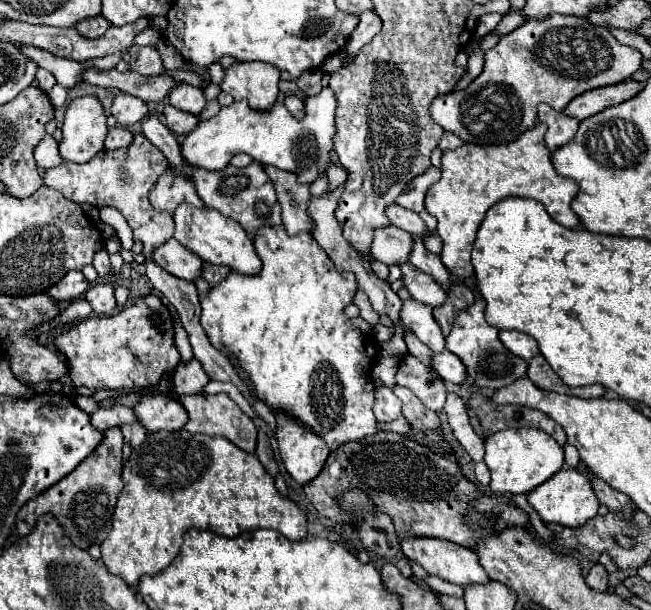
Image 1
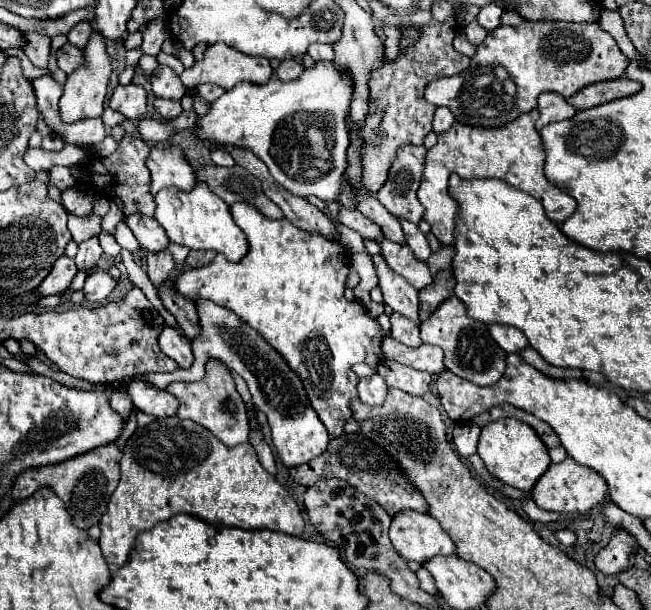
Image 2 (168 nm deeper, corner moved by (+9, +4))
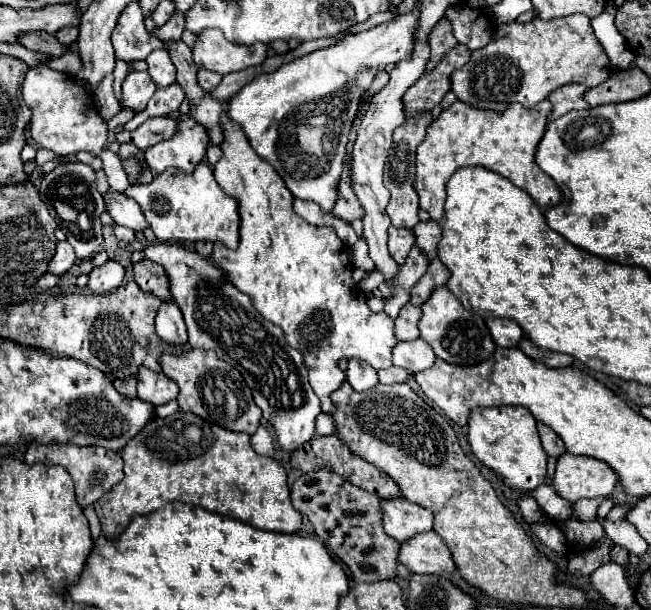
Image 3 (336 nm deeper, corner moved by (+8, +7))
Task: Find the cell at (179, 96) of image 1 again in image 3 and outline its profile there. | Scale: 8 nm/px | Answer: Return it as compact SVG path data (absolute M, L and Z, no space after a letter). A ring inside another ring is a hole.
M164 49L152 51L152 53L146 57L146 63L148 63L148 73L150 73L150 77L154 79L154 83L156 83L160 89L162 89L162 87L168 87L170 83L176 81L174 65L170 63L170 57L166 55Z

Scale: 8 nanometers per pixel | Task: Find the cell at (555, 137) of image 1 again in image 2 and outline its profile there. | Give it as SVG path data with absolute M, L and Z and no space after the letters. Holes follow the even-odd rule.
M543 92L539 96L539 102L537 102L537 110L539 110L539 120L537 120L537 130L541 130L545 124L551 124L551 122L561 122L561 120L567 120L575 114L575 108L567 104L565 98L561 98L559 94L553 94L553 92Z

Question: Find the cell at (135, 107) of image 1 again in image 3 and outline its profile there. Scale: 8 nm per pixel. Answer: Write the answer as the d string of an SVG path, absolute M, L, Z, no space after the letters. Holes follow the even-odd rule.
M130 71L122 83L124 107L134 111L144 111L154 91L156 91L156 83L148 75L148 71Z

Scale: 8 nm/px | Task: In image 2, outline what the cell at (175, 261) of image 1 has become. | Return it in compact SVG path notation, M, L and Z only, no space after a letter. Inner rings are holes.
M131 214L125 218L125 222L131 228L131 232L135 234L135 238L139 240L143 250L147 250L151 254L159 254L159 252L165 252L169 248L169 244L171 244L169 236L155 218Z

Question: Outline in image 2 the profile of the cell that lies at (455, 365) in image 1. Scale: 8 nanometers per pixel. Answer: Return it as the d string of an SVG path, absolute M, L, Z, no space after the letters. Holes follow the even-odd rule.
M387 336L387 338L383 338L381 350L383 350L385 360L395 360L399 364L405 364L405 366L411 366L417 370L425 370L429 374L441 374L441 370L445 370L443 350L439 346L421 344L417 348L409 348L409 346L393 340L391 336Z

